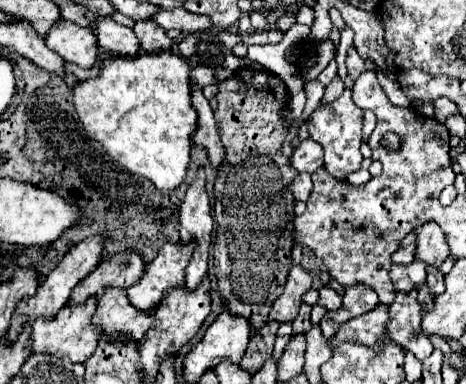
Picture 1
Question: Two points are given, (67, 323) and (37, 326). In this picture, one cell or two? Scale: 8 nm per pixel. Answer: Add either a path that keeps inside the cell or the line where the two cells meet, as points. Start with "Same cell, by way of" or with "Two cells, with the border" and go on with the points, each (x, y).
Same cell, by way of (53, 326)

